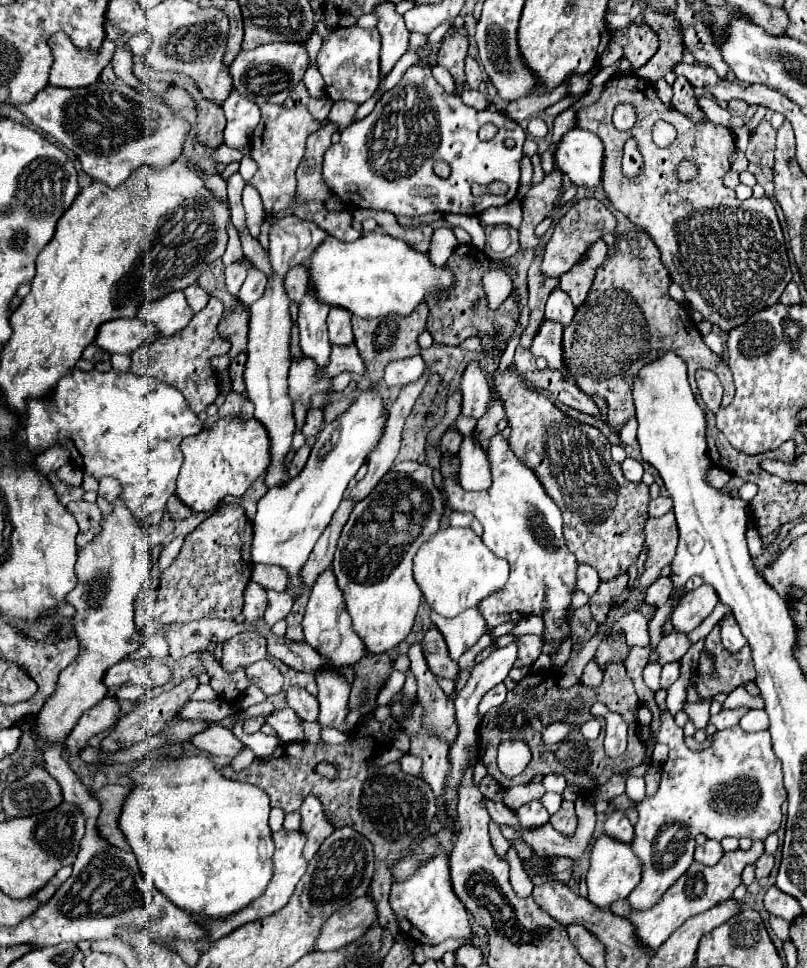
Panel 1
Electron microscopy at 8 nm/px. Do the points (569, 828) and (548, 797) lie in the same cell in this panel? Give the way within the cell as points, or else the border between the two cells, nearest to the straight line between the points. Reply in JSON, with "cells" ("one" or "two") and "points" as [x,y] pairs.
{"cells":"two","points":[[551,815],[556,814],[559,811],[559,808],[561,807],[562,801],[564,799]]}

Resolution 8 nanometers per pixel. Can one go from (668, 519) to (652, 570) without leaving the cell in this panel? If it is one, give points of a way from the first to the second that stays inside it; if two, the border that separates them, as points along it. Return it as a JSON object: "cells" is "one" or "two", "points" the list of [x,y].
{"cells":"one","points":[[658,545]]}

